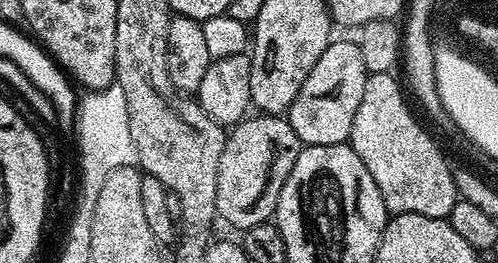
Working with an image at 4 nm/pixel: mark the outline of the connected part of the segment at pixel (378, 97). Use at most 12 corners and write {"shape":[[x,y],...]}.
{"shape":[[392,73],[349,142],[390,215],[448,219],[453,170]]}

